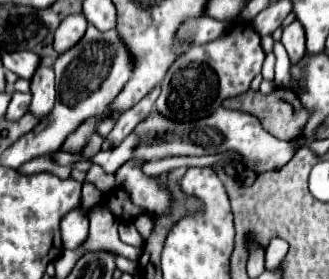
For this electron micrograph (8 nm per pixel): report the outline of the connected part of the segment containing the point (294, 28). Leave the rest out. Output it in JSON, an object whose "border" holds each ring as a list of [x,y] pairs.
{"border":[[[298,21],[290,23],[284,31],[282,31],[282,45],[288,51],[290,63],[300,63],[302,55],[306,55],[306,37],[304,37],[304,29]]]}

